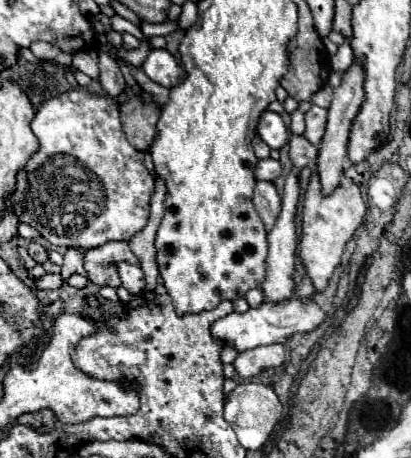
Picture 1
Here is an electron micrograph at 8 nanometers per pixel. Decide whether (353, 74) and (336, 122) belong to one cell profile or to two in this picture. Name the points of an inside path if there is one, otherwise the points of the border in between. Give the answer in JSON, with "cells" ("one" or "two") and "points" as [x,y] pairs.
{"cells":"one","points":[[341,98]]}

